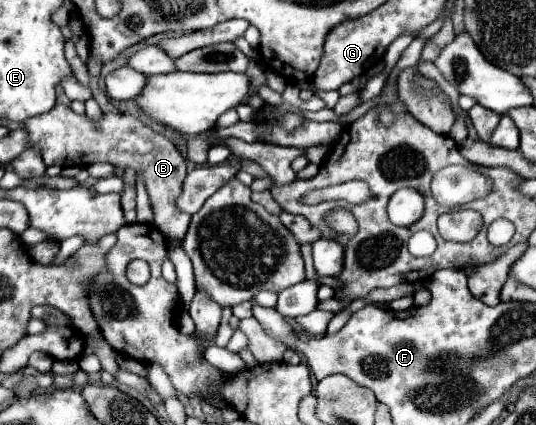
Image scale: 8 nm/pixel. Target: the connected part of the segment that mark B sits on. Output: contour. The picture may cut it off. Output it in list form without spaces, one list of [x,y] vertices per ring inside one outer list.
[[[55,105],[49,113],[37,115],[25,121],[33,149],[43,155],[47,165],[77,167],[91,163],[111,163],[121,169],[133,169],[145,181],[155,225],[167,239],[183,239],[191,221],[189,213],[177,209],[177,195],[181,195],[181,183],[187,175],[185,157],[179,149],[151,127],[143,125],[137,117],[127,113],[103,113],[97,123],[91,123],[87,115],[77,115],[71,107]]]

